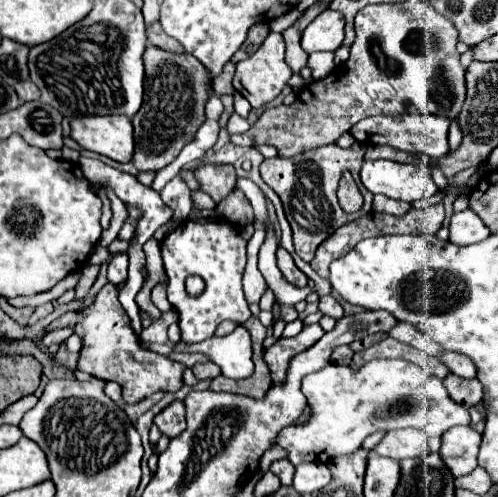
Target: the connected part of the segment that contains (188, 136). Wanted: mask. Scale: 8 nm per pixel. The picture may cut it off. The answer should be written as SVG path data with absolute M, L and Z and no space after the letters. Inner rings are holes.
M146 48L144 52L146 80L144 80L144 102L132 118L134 124L134 158L132 164L138 170L162 170L166 168L180 150L194 138L196 130L204 122L204 104L208 100L208 70L188 54L164 52L160 48Z

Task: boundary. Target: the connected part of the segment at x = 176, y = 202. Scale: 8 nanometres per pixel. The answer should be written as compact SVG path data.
M176 176L172 178L160 192L162 200L174 210L174 218L178 220L186 220L190 210L192 210L192 198L190 198L190 188L186 186L186 182Z

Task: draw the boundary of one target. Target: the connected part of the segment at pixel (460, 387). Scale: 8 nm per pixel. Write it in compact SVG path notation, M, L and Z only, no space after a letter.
M448 374L444 378L444 386L446 386L450 398L454 402L462 404L464 408L472 408L472 406L476 406L482 400L482 384L480 384L478 378L466 380L466 378Z

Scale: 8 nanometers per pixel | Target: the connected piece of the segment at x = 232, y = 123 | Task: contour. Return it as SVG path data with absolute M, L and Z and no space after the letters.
M236 112L230 116L230 120L228 120L228 126L226 126L226 130L228 130L228 134L242 134L242 132L246 132L246 130L250 129L250 124L246 118L242 118L242 116L238 116Z

